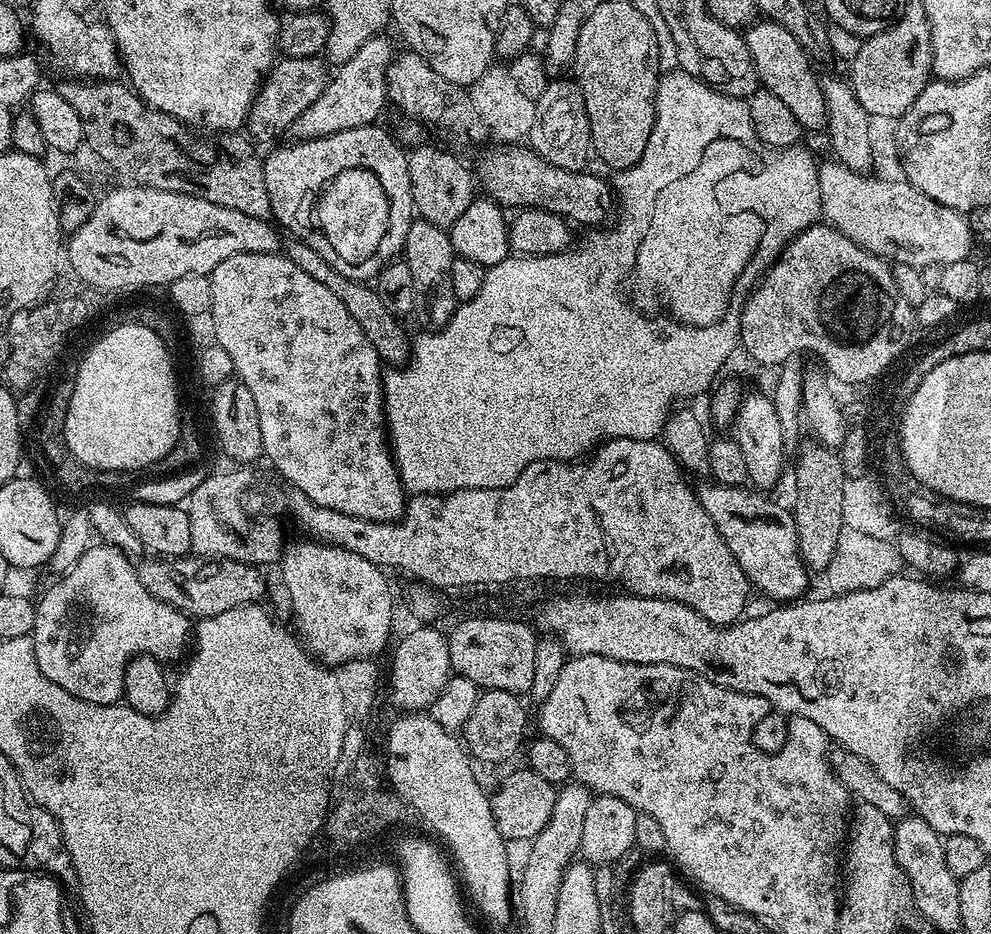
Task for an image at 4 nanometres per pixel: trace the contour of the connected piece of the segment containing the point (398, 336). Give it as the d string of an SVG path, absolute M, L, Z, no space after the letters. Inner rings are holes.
M292 238L289 241L289 244L288 241L286 244L286 252L288 248L287 259L290 263L298 266L301 270L306 270L306 274L310 274L310 278L322 282L322 286L326 286L332 293L338 294L338 298L342 298L342 306L346 306L346 310L350 310L350 318L354 318L354 322L358 322L362 326L366 338L374 346L381 361L388 366L407 364L412 354L413 341L410 336L408 340L408 332L400 325L403 323L398 317L390 314L390 310L386 310L386 305L383 304L375 287L362 280L346 278L346 274L334 270L334 266L330 266L330 262L326 262L326 258L322 258L322 254L318 254L318 250L306 246L301 240Z

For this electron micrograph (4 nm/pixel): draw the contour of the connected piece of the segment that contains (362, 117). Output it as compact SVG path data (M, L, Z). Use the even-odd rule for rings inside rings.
M387 35L372 36L344 64L339 65L331 73L328 87L323 94L314 101L310 110L302 110L298 118L294 118L290 132L297 141L313 140L330 134L338 134L342 130L354 130L367 124L376 124L379 116L384 112L384 104L388 99L388 68L392 64L394 49L387 40Z

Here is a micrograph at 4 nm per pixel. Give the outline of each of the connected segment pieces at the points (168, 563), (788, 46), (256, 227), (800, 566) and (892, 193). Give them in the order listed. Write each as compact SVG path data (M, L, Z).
M195 554L175 558L148 559L152 560L146 561L144 565L141 563L138 568L142 578L142 586L146 586L146 590L150 590L150 594L154 594L154 598L180 609L189 617L213 616L214 614L222 614L226 610L234 610L238 606L263 601L264 580L260 577L261 569L251 564L243 564L221 556L198 556Z
M760 18L747 29L746 39L761 85L769 88L790 106L791 113L804 130L814 132L827 129L826 98L820 89L820 76L808 65L810 57L798 38L794 38L794 34L786 30L786 26Z
M131 182L123 186L125 188L110 189L101 200L99 197L93 203L92 213L86 222L82 222L80 229L68 236L73 242L73 261L69 267L79 268L83 276L94 284L113 287L132 283L145 285L147 281L171 280L181 273L191 273L193 269L208 276L214 266L218 266L218 262L226 262L226 258L271 256L281 251L281 233L271 219L250 218L250 214L226 210L226 206L214 206L214 202L206 202L190 194L143 188L142 185Z
M707 483L698 488L702 510L710 514L710 522L714 522L730 554L742 566L749 585L761 588L772 602L801 599L807 593L804 591L808 588L810 571L800 556L793 513L755 487Z
M835 158L825 159L816 173L823 219L867 252L921 270L931 264L962 262L973 255L969 217L926 198L907 180L883 180L877 174L855 172Z

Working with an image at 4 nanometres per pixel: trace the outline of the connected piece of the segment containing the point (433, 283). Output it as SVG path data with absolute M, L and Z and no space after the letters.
M419 218L413 219L406 234L402 258L410 266L410 275L414 281L414 316L424 323L425 329L439 330L446 327L456 312L458 301L454 294L454 281L450 270L456 257L445 229Z

